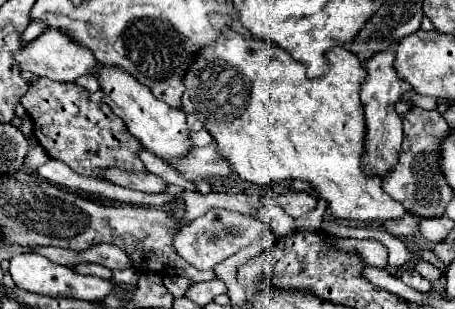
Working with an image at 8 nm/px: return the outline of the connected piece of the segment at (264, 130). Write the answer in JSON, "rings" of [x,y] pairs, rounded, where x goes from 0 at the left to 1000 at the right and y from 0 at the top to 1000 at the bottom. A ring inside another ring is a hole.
{"rings":[[[462,52],[462,78],[479,91],[479,129],[462,155],[444,155],[426,207],[409,227],[400,356],[426,362],[431,382],[475,453],[479,498],[501,518],[527,576],[587,602],[633,583],[677,583],[690,621],[721,654],[725,686],[738,706],[822,731],[857,706],[884,706],[892,680],[884,660],[862,647],[840,608],[835,583],[796,557],[796,453],[800,453],[800,350],[791,337],[791,285],[804,252],[804,227],[787,188],[756,149],[734,149],[716,168],[721,233],[703,252],[681,259],[659,201],[651,201],[624,155],[576,123],[536,123],[532,110],[505,104],[505,52]]]}

